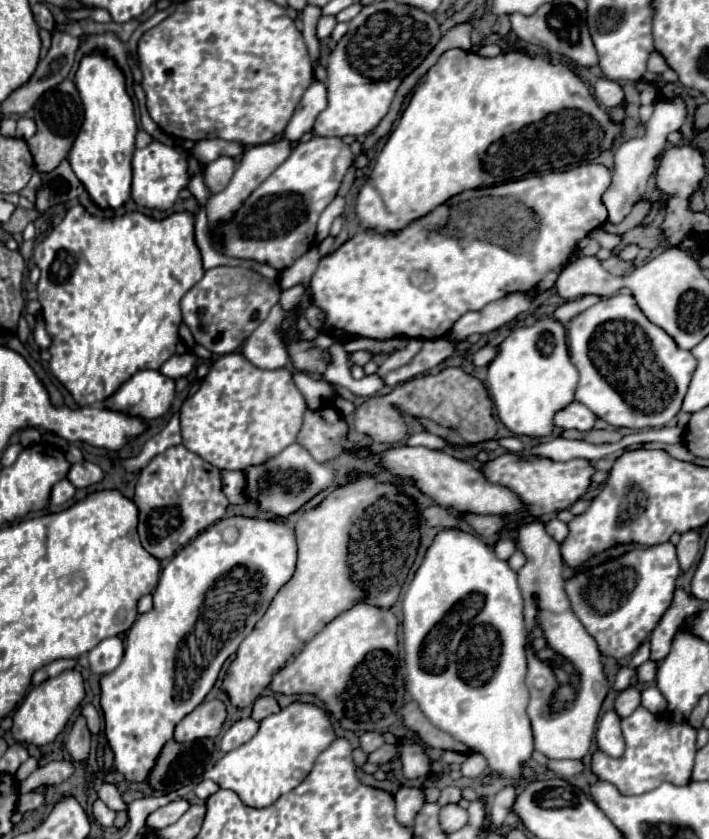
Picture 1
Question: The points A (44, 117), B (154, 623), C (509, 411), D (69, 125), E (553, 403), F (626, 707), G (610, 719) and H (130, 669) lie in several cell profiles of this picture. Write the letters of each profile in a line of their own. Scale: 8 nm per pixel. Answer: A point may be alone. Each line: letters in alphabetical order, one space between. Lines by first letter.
A D
B H
C E
F
G

